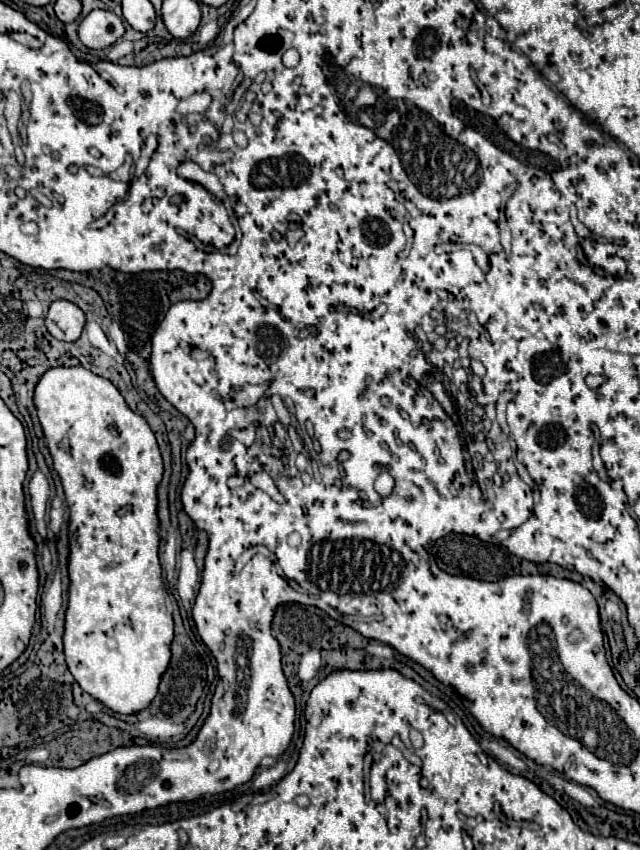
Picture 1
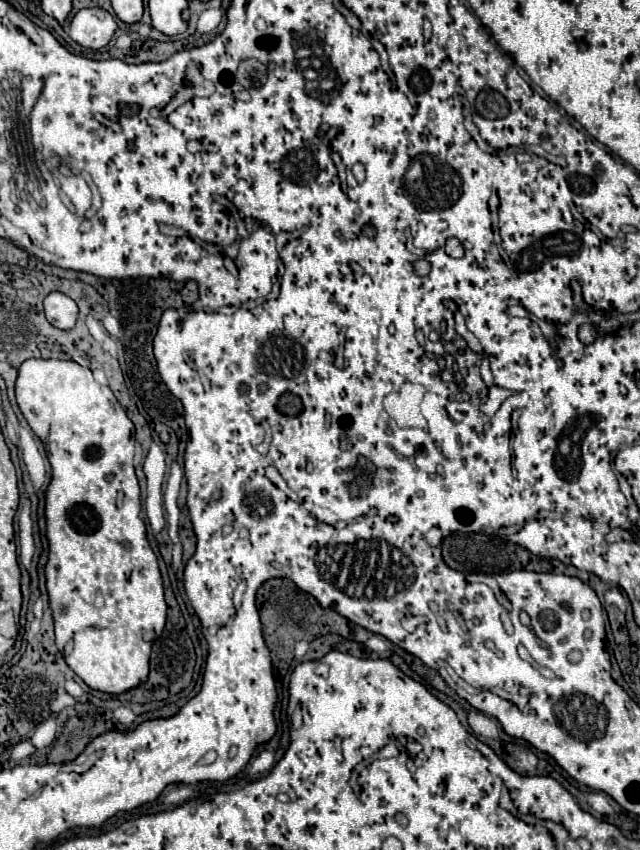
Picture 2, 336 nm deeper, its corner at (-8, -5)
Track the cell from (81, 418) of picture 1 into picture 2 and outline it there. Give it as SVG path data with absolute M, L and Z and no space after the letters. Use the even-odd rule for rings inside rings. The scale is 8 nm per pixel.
M36 358L24 362L24 366L20 366L20 374L16 380L16 400L18 400L18 406L20 406L24 418L26 418L33 432L42 442L46 442L48 460L52 466L52 482L50 482L48 492L46 492L46 526L48 526L46 534L48 534L48 542L50 542L50 556L48 556L48 564L46 564L46 588L48 588L48 596L50 596L50 608L54 614L56 646L64 652L66 664L92 690L100 690L106 694L122 694L122 692L128 692L132 688L138 688L140 684L144 684L148 680L148 664L150 664L150 652L152 652L152 644L142 644L144 642L142 632L150 630L154 634L162 634L162 630L166 626L168 606L164 600L164 586L162 586L158 560L156 560L156 554L152 552L152 548L148 544L146 524L140 518L140 510L142 510L140 486L138 486L138 478L134 472L134 440L132 440L134 424L126 416L126 412L122 410L122 406L116 400L116 396L112 394L112 390L104 384L98 384L92 376L92 370L88 370L76 362L36 360Z

